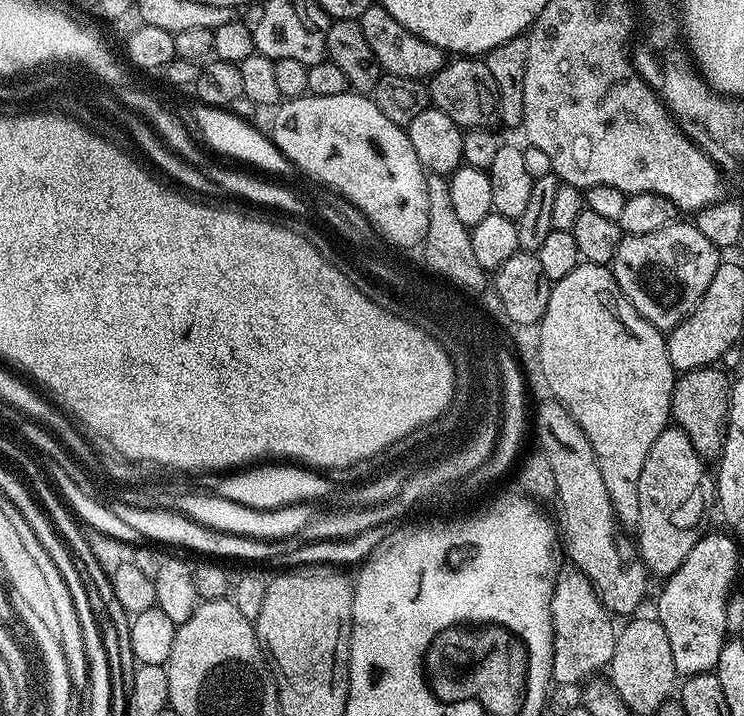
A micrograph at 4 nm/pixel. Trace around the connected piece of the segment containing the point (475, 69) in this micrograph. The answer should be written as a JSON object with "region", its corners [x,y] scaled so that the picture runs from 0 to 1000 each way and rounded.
{"region":[[[608,81],[574,113],[579,149],[594,154],[599,165],[610,165],[620,182],[661,182],[672,173],[669,120],[659,98],[645,81]]]}

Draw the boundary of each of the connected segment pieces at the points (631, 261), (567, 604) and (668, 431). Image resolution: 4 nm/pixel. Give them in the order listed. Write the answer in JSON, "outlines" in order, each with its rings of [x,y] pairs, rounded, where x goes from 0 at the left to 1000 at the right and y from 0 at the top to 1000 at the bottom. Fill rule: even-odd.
{"outlines":[[[[910,310],[890,321],[879,321],[879,327],[839,330],[820,373],[823,385],[852,427],[852,433],[858,433],[858,439],[882,458],[902,461],[911,457],[938,427],[954,399],[954,388],[960,388],[960,377],[965,377],[969,367],[969,353],[954,338],[954,332],[949,332],[949,327],[935,318],[934,311]]],[[[762,791],[763,793],[754,792],[747,800],[747,817],[745,818],[745,830],[742,831],[742,950],[753,955],[774,955],[778,950],[781,953],[789,951],[796,943],[794,939],[816,934],[817,927],[823,922],[825,913],[825,902],[828,901],[828,884],[831,881],[829,873],[823,873],[825,867],[824,856],[819,855],[817,849],[810,841],[806,839],[806,832],[801,828],[801,821],[796,816],[796,809],[780,797],[773,791]]],[[[899,595],[879,612],[874,634],[858,668],[858,729],[852,739],[855,760],[860,764],[864,792],[872,800],[897,807],[922,785],[922,774],[941,756],[952,708],[958,708],[962,677],[950,659],[948,644],[934,631],[923,606],[914,596]]]]}

